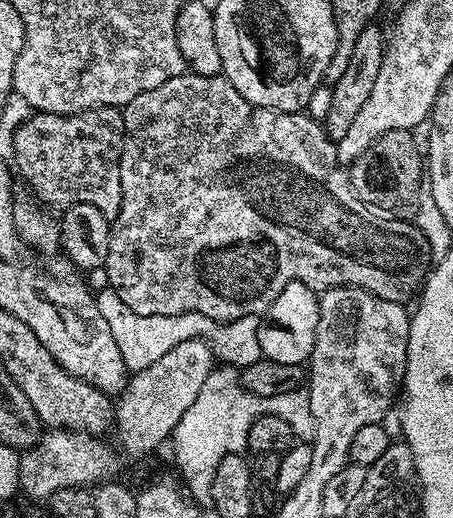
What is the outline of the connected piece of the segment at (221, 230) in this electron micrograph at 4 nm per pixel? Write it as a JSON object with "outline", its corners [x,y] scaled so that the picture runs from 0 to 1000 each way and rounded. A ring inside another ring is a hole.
{"outline":[[[424,137],[371,151],[371,158],[344,166],[344,174],[300,181],[291,197],[274,203],[267,220],[278,253],[265,305],[269,380],[265,413],[247,427],[232,517],[238,521],[243,556],[260,569],[265,583],[283,591],[283,598],[311,610],[386,610],[430,602],[461,616],[501,622],[539,608],[576,610],[600,591],[600,583],[609,583],[609,575],[618,575],[618,560],[627,560],[627,552],[647,541],[671,544],[704,568],[722,556],[801,556],[876,587],[896,583],[905,569],[912,573],[929,558],[945,531],[945,473],[921,431],[841,415],[781,373],[766,326],[746,309],[744,276],[731,270],[717,245],[682,220],[570,208],[545,197],[497,147],[435,147]]]}

